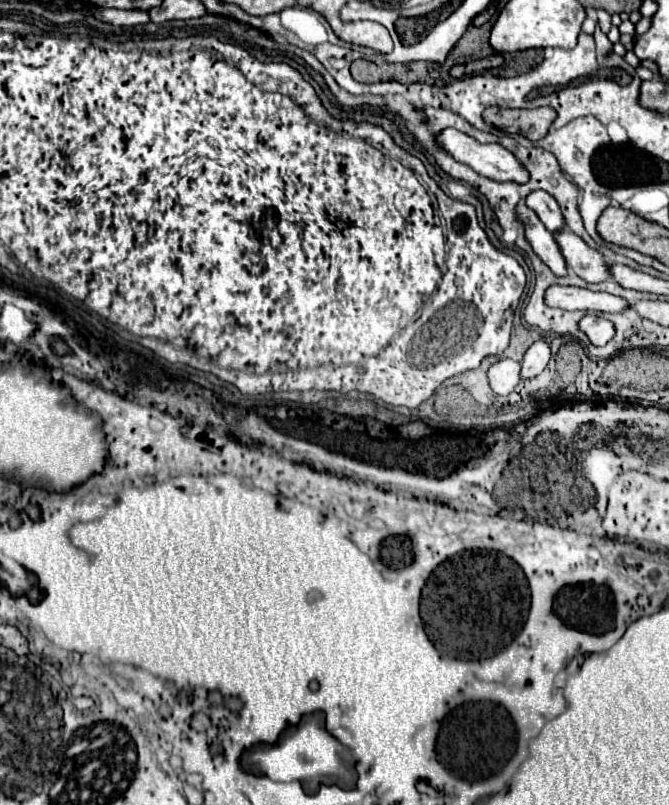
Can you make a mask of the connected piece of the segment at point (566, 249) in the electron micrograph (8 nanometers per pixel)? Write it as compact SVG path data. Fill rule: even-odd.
M571 229L555 233L555 241L559 243L569 269L575 271L581 279L585 279L587 283L601 283L611 279L611 269L603 253L589 247Z

